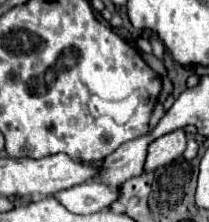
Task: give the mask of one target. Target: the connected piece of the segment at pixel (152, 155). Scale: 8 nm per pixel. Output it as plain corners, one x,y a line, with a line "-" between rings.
171,131
159,139
155,139
149,147
147,147
147,159
145,159
145,173
155,171
161,165
171,163
173,159
177,159
183,151
185,151
185,131

